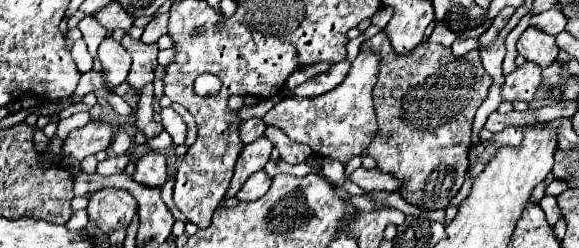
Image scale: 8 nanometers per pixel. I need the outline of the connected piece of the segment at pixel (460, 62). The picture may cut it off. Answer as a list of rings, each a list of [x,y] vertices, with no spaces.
[[[383,31],[367,39],[361,45],[361,49],[373,49],[381,53],[381,71],[377,77],[377,85],[373,89],[379,129],[367,149],[367,155],[371,155],[377,161],[379,171],[391,173],[405,181],[405,185],[399,191],[399,195],[405,201],[423,209],[445,209],[463,185],[473,115],[487,97],[489,87],[493,83],[493,79],[485,73],[481,65],[479,51],[469,51],[461,57],[455,57],[451,49],[443,45],[419,43],[419,47],[411,51],[411,55],[395,55]]]

